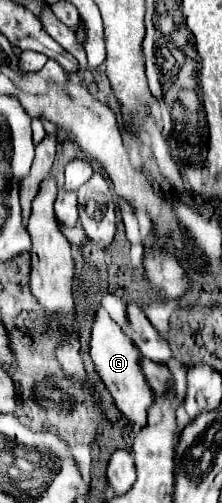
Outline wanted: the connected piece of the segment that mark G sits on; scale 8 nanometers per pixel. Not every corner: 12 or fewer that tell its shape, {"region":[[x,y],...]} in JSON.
{"region":[[95,308],[89,354],[123,416],[139,426],[155,394],[121,326]]}

